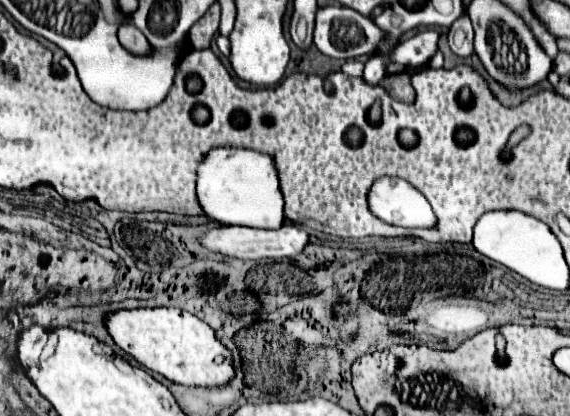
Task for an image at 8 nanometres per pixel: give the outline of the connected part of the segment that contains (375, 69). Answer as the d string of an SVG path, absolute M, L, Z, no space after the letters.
M374 52L374 54L368 58L368 62L366 62L366 68L364 68L362 78L364 78L368 84L378 84L384 76L388 76L388 66L390 66L390 54Z

